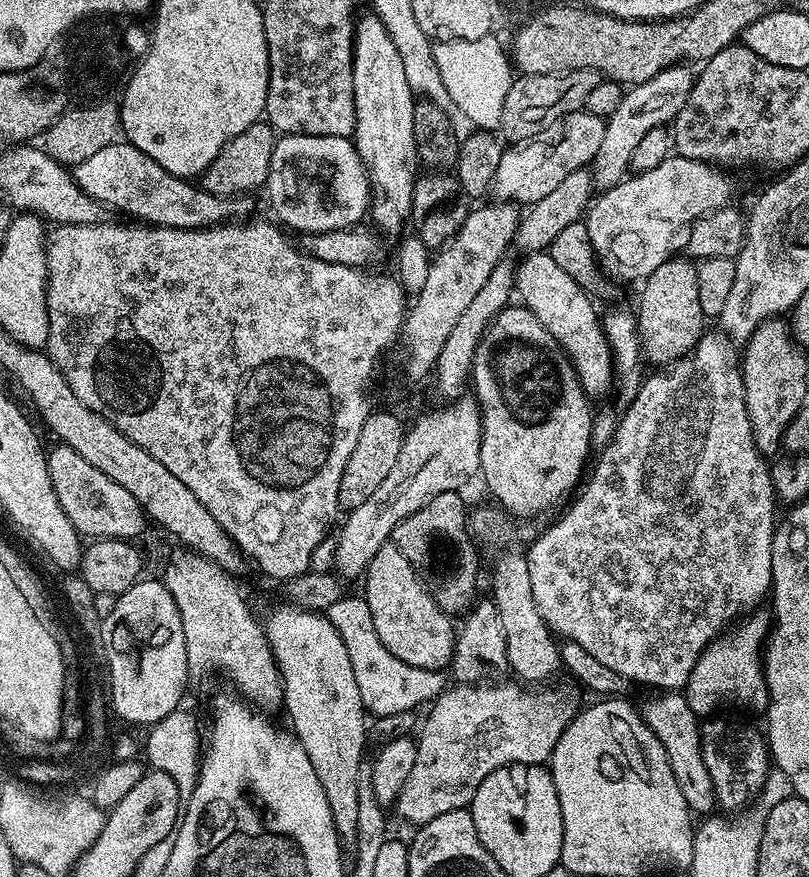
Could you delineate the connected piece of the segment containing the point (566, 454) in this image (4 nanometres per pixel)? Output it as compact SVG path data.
M509 306L503 308L490 322L474 354L470 388L471 386L481 414L479 475L484 478L489 494L497 500L495 503L513 517L536 516L539 512L546 511L551 504L563 505L577 491L585 475L584 463L588 460L588 448L593 447L594 412L593 409L588 409L589 397L584 395L580 379L577 378L568 355L552 337L550 330L546 330L546 326L542 326L542 322L534 318L530 309Z

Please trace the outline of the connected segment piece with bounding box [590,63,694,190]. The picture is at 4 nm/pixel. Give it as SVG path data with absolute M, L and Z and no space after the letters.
M683 63L673 64L671 68L663 68L661 72L654 74L654 78L650 78L650 82L631 85L625 91L618 108L606 120L604 133L602 134L602 146L598 146L598 154L590 165L592 169L592 182L597 189L612 188L615 184L625 179L629 175L631 155L637 149L638 142L646 134L649 134L654 127L665 127L675 121L676 115L682 110L682 106L686 106L686 98L690 98L690 92L694 83L694 72L691 72L688 68L691 67L685 66Z

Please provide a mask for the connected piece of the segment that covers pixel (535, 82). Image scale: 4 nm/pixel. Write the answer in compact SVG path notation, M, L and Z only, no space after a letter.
M592 70L562 72L558 75L517 75L504 100L498 129L501 137L511 145L532 140L567 113L581 111L588 95L601 81L600 73Z

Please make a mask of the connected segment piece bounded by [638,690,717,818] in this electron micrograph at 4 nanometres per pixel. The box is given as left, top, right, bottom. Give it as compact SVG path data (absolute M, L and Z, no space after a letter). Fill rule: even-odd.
M664 690L659 694L652 694L644 705L639 705L638 711L646 726L650 726L650 730L658 738L658 742L662 742L662 750L666 750L666 758L670 758L670 770L674 770L674 778L678 782L678 790L682 790L682 798L686 798L686 806L697 817L707 817L711 813L708 811L717 807L717 801L714 783L711 781L709 771L706 770L706 763L703 762L700 741L701 717L696 716L694 710L690 710L690 702L686 702L683 694L676 690Z

